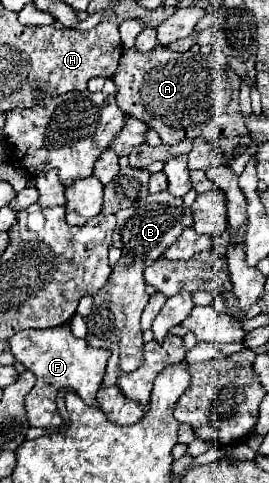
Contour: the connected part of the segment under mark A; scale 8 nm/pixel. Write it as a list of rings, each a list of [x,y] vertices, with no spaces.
[[[161,45],[141,53],[131,47],[123,49],[113,81],[117,85],[117,105],[125,113],[153,127],[167,145],[179,143],[185,137],[203,137],[217,153],[233,159],[245,153],[251,143],[249,129],[237,107],[241,81],[229,69],[225,59],[217,65],[211,55],[203,53],[177,53]]]

